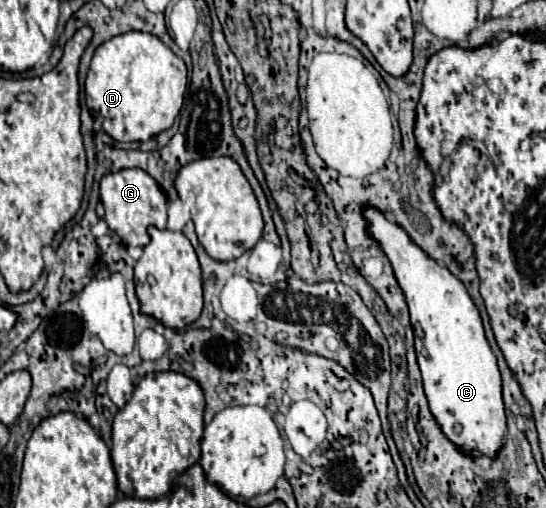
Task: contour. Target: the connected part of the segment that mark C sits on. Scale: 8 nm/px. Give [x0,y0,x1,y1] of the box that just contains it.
[364,208,506,458]

